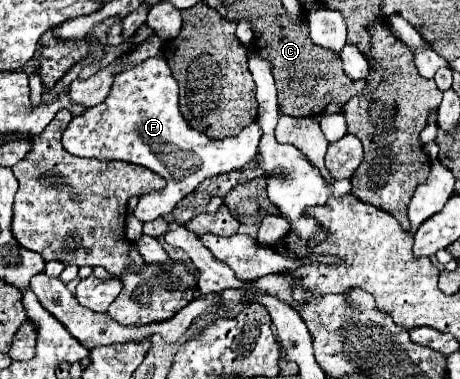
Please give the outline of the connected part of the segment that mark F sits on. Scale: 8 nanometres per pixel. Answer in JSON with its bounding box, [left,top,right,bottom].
[63,56,263,222]

